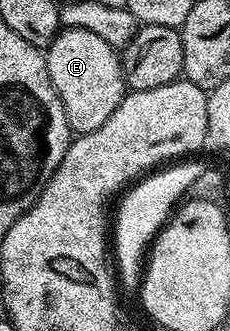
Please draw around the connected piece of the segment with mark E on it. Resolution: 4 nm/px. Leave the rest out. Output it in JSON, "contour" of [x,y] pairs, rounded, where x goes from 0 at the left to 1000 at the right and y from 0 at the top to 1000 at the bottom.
{"contour":[[[270,82],[191,160],[204,224],[283,323],[304,402],[430,393],[552,284],[552,218],[535,193],[526,205],[513,148],[465,139],[396,91]]]}

